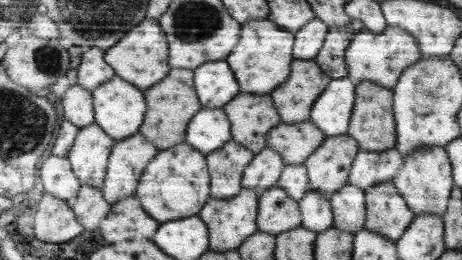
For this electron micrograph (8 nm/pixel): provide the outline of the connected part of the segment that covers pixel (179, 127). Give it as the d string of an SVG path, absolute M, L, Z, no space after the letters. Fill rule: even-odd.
M173 69L173 74L169 74L169 78L165 77L165 82L161 82L161 86L151 86L143 91L143 94L147 112L139 133L158 151L185 143L189 121L202 108L195 88L195 70Z

